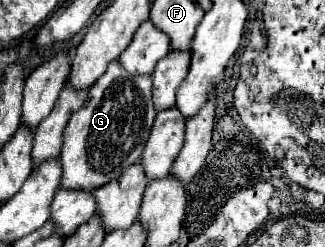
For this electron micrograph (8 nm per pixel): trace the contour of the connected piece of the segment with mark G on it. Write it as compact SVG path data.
M119 60L111 62L99 82L91 86L83 108L73 112L67 122L61 148L63 188L97 190L99 186L119 178L119 174L123 174L127 166L135 164L141 158L141 152L147 144L151 126L157 116L151 88L151 76L143 74L133 78Z

